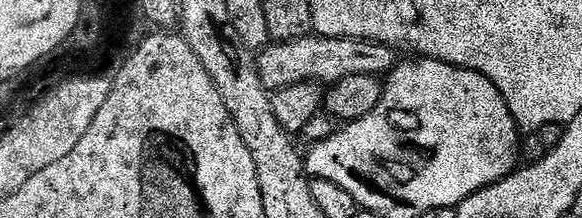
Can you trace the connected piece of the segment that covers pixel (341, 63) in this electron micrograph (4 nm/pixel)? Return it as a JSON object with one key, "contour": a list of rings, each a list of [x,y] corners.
{"contour":[[[310,36],[294,42],[270,44],[256,55],[255,61],[263,84],[272,92],[304,82],[332,84],[341,82],[347,76],[385,76],[398,65],[399,54],[393,47],[378,42]]]}

